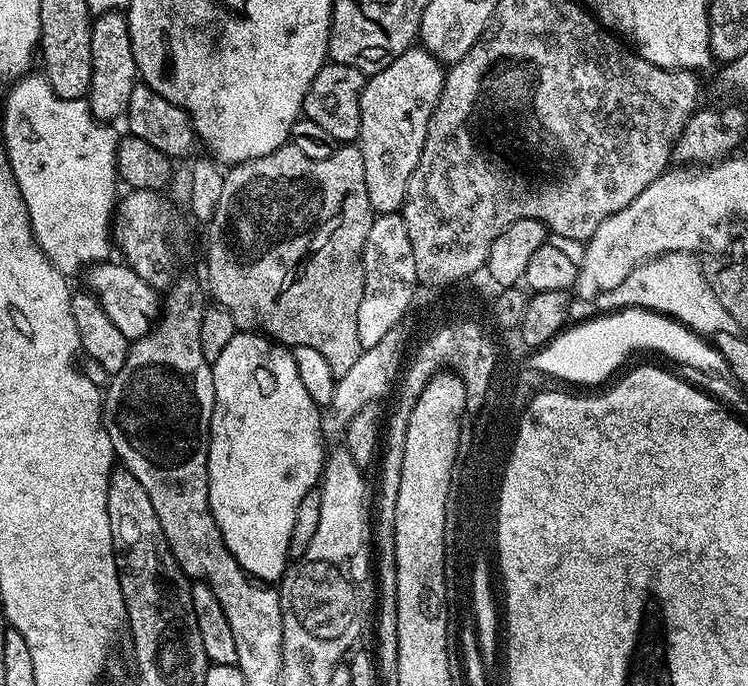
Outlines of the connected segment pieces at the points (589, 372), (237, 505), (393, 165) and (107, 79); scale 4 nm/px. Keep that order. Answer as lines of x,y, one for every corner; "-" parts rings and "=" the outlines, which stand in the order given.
627,308
597,317
574,328
565,329
551,343
535,351
529,362
536,366
558,366
558,374
574,380
608,380
613,375
612,372
632,352
648,349
661,352
672,361
688,368
717,374
722,380
731,379
726,360
718,354
715,345
663,313
652,312
646,308
=
252,330
237,331
216,361
212,362
214,402
208,442
208,505
222,530
222,538
249,576
260,582
276,582
283,577
290,561
290,530
298,505
322,479
326,443
322,435
322,412
306,394
292,352
=
423,46
408,48
386,70
371,73
362,90
362,122
358,147
366,166
366,194
370,194
370,206
377,214
399,213
408,198
410,174
418,166
418,158
426,142
426,130
430,118
438,106
438,98
444,89
446,72
439,60
436,60
=
123,11
102,12
93,19
90,30
90,86
88,87
88,109
101,122
113,122
128,111
130,93
138,83
136,59
130,42
128,18

